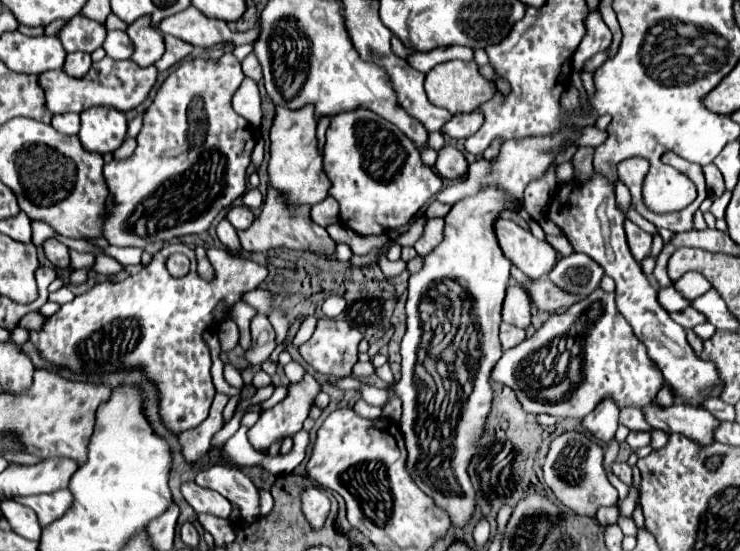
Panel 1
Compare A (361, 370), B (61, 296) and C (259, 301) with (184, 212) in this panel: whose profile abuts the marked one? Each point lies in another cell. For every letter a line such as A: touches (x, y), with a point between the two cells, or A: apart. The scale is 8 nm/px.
A: apart
B: apart
C: apart

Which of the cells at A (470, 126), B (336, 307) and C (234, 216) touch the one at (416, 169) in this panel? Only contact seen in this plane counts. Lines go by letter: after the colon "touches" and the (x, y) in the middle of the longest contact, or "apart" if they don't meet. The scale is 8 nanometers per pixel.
A: apart
B: apart
C: apart

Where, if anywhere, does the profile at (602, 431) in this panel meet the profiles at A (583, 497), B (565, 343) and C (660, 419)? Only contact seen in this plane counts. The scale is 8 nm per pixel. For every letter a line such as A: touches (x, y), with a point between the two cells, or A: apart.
A: touches (595, 439)
B: touches (600, 402)
C: apart

